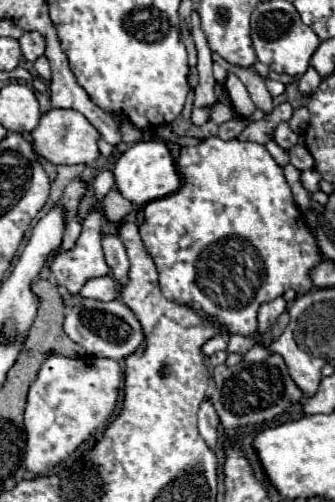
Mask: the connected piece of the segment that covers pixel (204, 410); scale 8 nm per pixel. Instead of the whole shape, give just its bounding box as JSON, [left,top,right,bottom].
[199,399,219,447]

